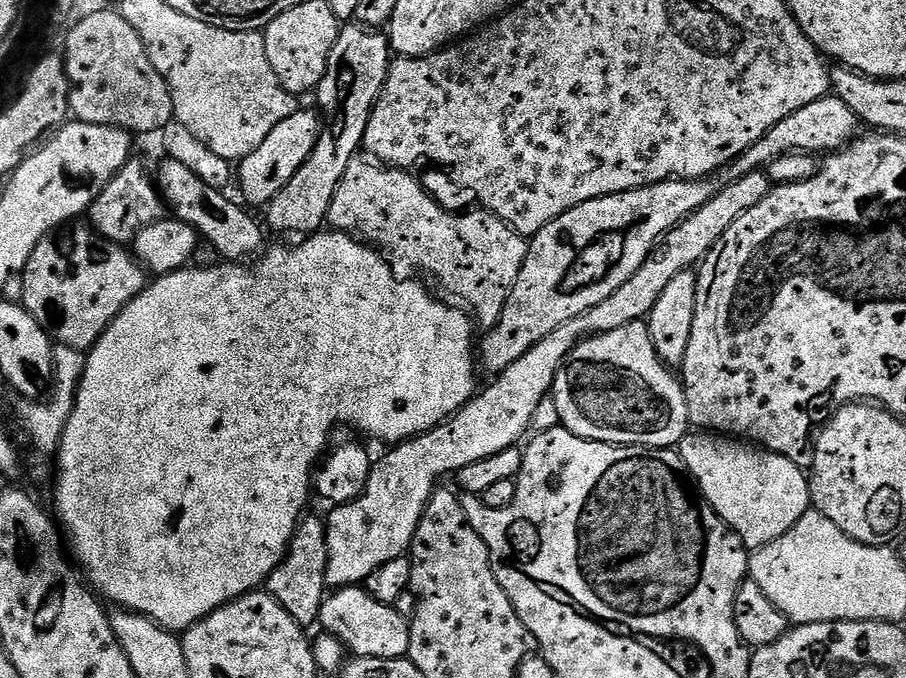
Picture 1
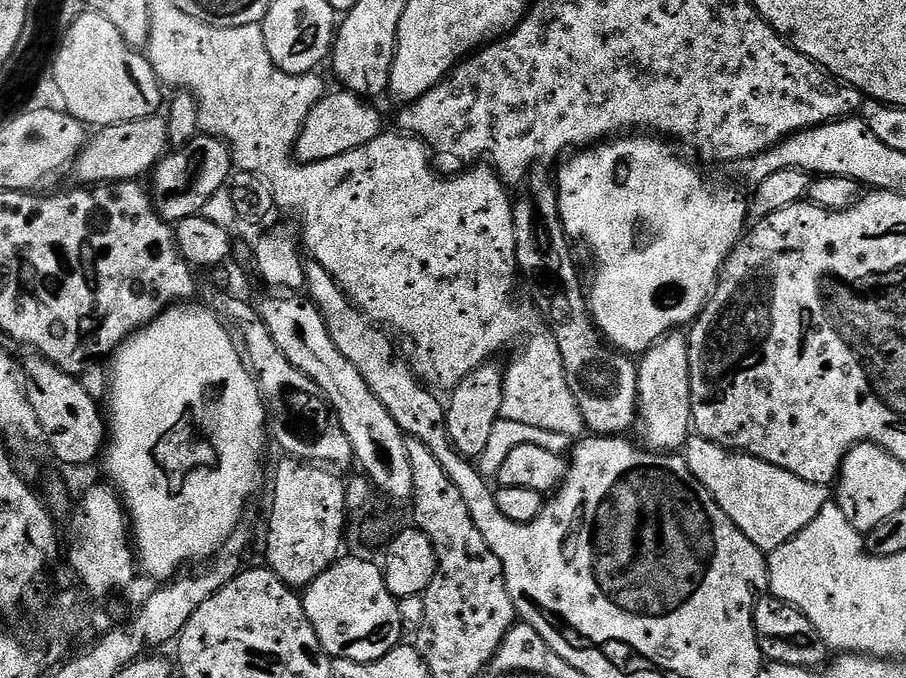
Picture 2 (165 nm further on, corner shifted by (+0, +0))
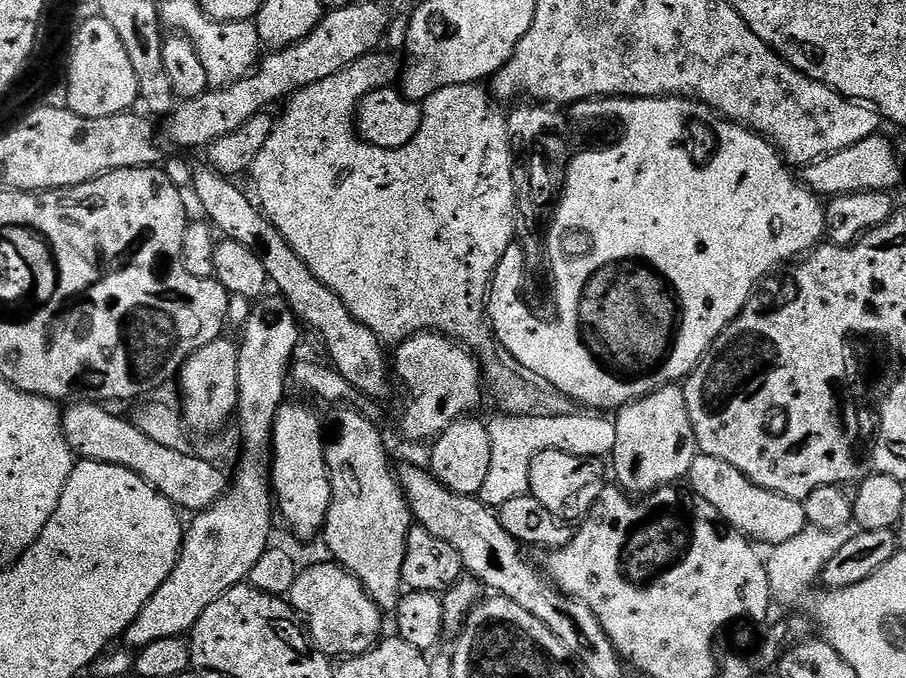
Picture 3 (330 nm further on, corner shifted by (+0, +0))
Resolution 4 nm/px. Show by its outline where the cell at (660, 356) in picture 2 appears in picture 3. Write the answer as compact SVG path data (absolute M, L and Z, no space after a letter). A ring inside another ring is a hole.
M668 384L662 390L619 409L614 419L618 439L614 441L610 468L616 471L615 483L625 492L657 492L659 488L675 485L687 477L698 449L683 387Z

